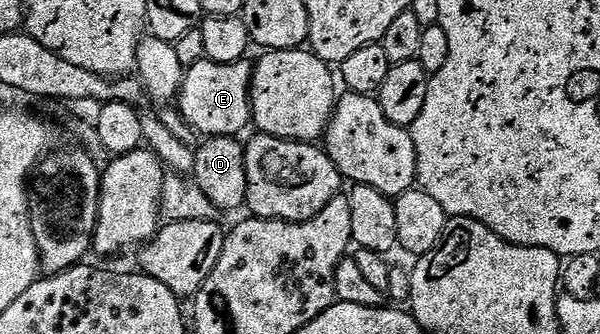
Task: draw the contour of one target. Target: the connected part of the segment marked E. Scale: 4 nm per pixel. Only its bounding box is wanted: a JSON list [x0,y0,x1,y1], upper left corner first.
[175,60,254,138]

